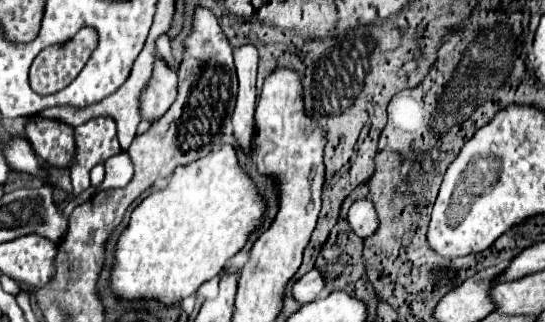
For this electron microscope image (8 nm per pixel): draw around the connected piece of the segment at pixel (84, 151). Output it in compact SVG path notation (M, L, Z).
M95 117L75 127L75 161L71 163L73 196L81 194L89 183L89 171L99 161L121 153L115 121L111 117Z

